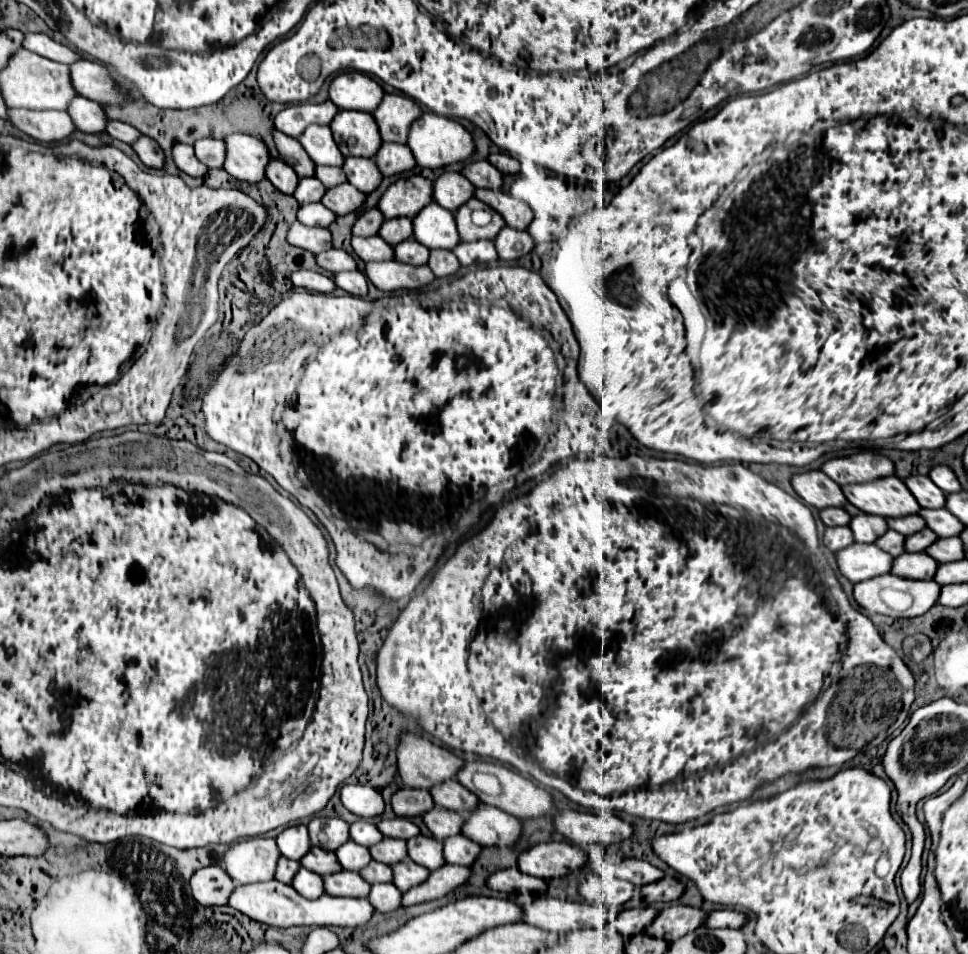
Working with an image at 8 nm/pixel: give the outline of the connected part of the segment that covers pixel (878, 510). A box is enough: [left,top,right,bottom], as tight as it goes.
[842,477,922,517]

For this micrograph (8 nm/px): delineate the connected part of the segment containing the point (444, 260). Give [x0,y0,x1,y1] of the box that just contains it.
[428,249,460,279]

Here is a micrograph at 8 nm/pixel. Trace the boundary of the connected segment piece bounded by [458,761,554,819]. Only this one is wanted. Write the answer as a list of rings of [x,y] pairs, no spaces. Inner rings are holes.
[[[484,761],[466,763],[466,767],[458,773],[458,781],[460,781],[464,787],[468,787],[472,793],[476,793],[482,803],[492,805],[492,807],[498,807],[498,809],[502,809],[502,811],[506,811],[506,813],[512,813],[516,819],[536,819],[536,817],[544,817],[544,815],[548,815],[548,813],[554,809],[554,799],[552,799],[552,795],[550,795],[546,789],[534,785],[530,779],[522,777],[520,773],[516,773],[516,771],[512,771],[512,769],[504,767],[504,765],[484,763]],[[474,773],[492,773],[492,775],[496,775],[496,777],[500,779],[500,783],[502,783],[502,795],[500,795],[500,797],[490,797],[490,795],[486,795],[486,793],[478,791],[478,789],[474,787],[474,783],[472,783],[472,775],[474,775]]]

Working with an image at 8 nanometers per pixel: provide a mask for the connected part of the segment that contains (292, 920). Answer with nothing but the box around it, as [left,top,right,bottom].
[230,879,374,927]

